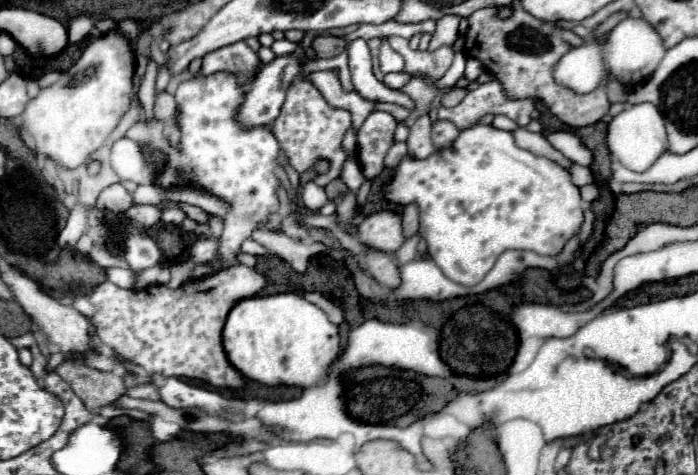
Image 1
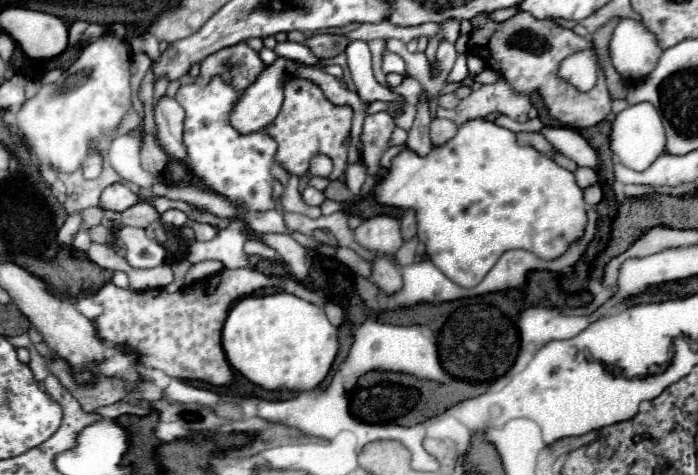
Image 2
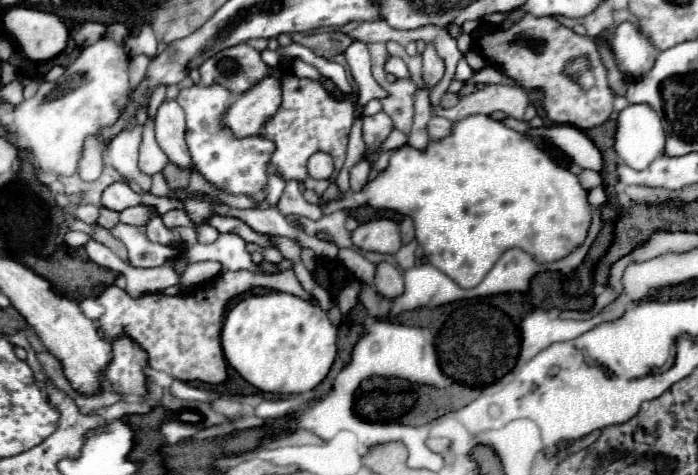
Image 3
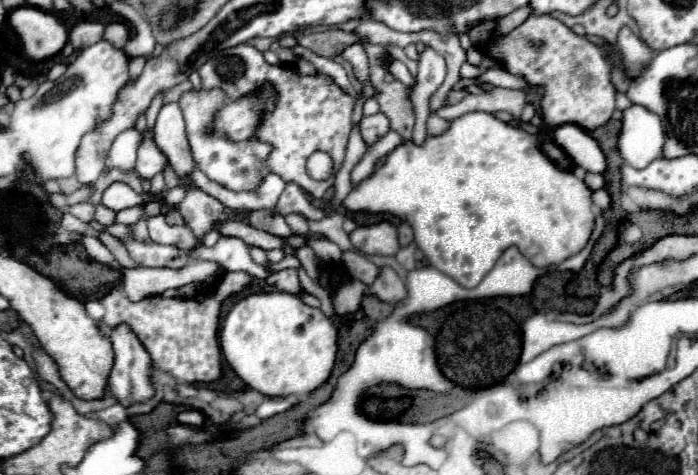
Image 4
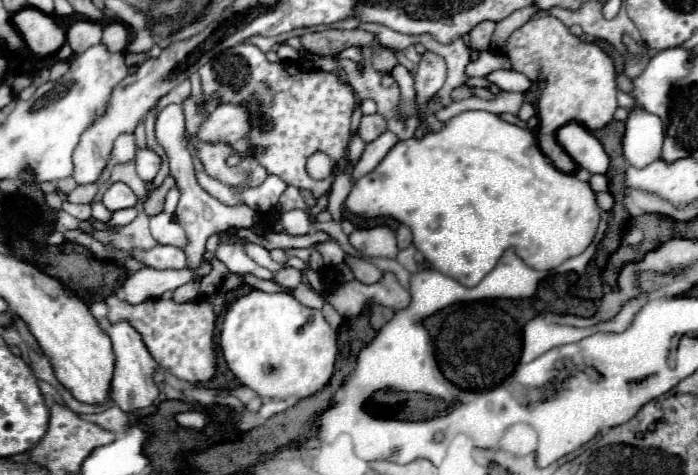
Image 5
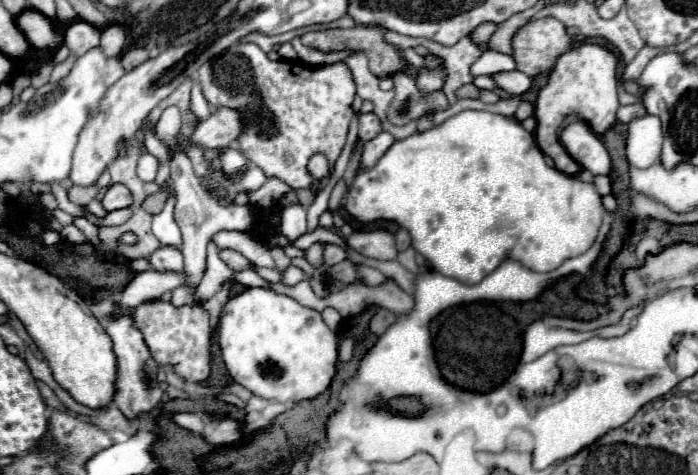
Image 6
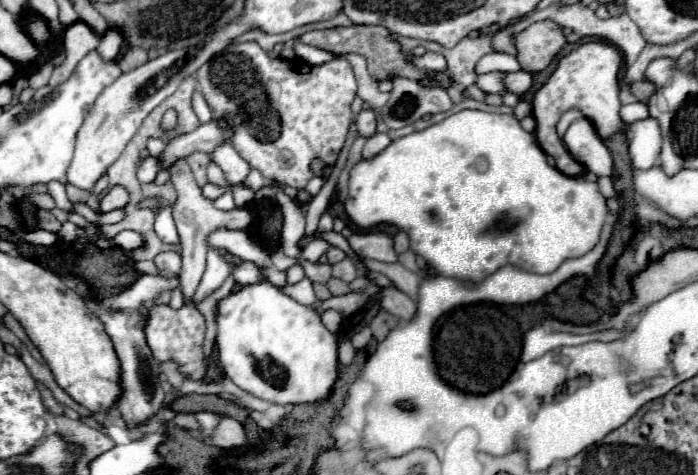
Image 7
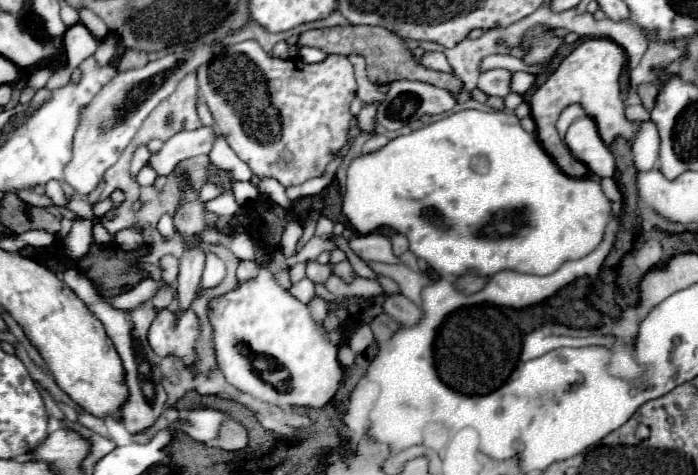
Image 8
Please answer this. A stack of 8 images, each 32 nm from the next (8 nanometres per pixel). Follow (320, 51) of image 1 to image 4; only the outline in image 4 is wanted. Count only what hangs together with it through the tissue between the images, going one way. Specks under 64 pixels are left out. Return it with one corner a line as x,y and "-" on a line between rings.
324,30
324,32
314,32
314,34
300,34
296,38
300,46
312,50
318,56
326,56
326,58
340,56
342,50
350,44
366,42
356,32
344,32
344,30

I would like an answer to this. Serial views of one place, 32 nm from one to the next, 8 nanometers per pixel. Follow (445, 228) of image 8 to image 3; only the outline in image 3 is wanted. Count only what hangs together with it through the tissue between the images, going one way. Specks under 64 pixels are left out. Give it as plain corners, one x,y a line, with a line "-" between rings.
474,114
454,122
452,132
440,140
430,140
426,150
410,144
400,146
374,180
368,180
358,192
336,202
336,206
344,210
370,206
374,210
392,210
410,216
426,260
462,288
478,286
508,248
524,250
538,264
562,260
586,240
592,222
588,190
580,184
578,176
560,166
532,136
516,132
486,114

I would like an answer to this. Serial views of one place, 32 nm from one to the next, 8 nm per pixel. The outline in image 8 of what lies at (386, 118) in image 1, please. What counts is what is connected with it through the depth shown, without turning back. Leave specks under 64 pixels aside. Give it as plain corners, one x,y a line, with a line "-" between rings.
370,102
370,104
364,104
364,108
360,110
360,114
356,116
360,120
360,128
362,132
370,132
374,128
372,120
374,120
374,114
376,114
376,108
378,108
378,102

